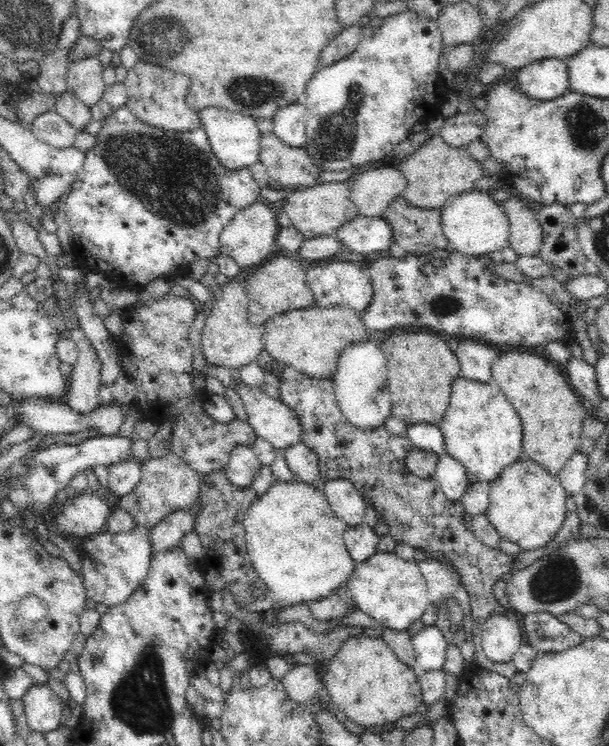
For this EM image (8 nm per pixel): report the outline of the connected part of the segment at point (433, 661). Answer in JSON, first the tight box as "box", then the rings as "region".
{"box":[411,626,449,672],"region":[[[425,626],[411,636],[416,667],[420,672],[431,672],[444,668],[449,646],[443,632],[436,626]]]}

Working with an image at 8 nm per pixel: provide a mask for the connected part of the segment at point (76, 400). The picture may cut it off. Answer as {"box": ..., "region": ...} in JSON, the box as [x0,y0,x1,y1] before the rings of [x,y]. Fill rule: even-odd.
{"box":[63,328,101,415],"region":[[[73,328],[69,336],[76,343],[78,354],[67,378],[68,392],[63,402],[76,413],[88,415],[100,406],[101,362],[91,340],[88,340],[82,329]]]}

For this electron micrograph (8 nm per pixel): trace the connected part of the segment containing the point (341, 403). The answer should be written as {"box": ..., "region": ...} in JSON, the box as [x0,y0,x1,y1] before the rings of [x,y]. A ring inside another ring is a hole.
{"box":[331,341,392,430],"region":[[[375,341],[349,344],[340,353],[337,369],[331,380],[338,407],[348,423],[361,430],[383,426],[392,414],[392,398],[389,388],[387,358]]]}

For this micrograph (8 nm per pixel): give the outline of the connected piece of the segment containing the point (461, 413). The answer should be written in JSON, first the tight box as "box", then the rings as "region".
{"box":[440,377,523,483],"region":[[[464,377],[452,381],[450,404],[440,423],[446,453],[460,462],[478,481],[491,483],[504,468],[520,460],[523,427],[516,409],[496,382],[488,384]]]}

